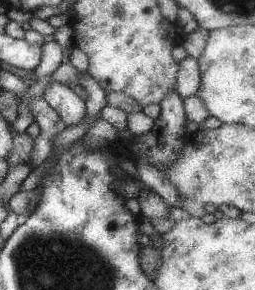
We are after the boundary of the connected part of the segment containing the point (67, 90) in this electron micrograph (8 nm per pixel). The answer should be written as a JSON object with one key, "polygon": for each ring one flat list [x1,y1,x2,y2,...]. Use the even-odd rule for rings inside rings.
{"polygon":[[50,81,43,95,44,101,62,117,62,121,70,125,78,125,89,113,85,100,79,90,68,84]]}

